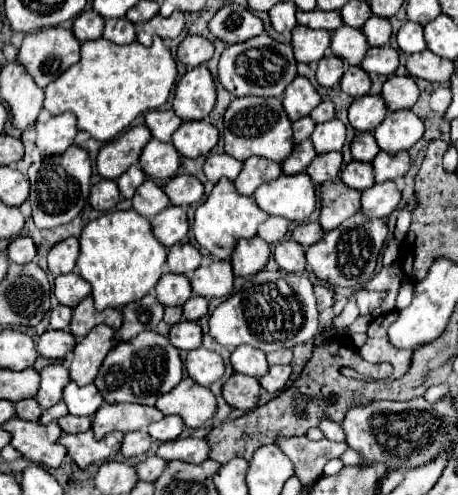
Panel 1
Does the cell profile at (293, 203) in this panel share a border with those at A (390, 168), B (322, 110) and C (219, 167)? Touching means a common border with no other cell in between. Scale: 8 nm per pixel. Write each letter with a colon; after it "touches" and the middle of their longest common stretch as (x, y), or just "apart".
A: apart
B: apart
C: apart

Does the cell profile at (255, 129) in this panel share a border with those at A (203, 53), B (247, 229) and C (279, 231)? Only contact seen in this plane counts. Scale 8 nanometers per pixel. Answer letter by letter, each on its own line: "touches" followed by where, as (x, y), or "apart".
A: apart
B: apart
C: apart

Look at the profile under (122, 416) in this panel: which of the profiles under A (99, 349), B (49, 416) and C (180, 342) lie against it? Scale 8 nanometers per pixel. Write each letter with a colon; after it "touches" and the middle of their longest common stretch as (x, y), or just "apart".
A: apart
B: apart
C: apart

